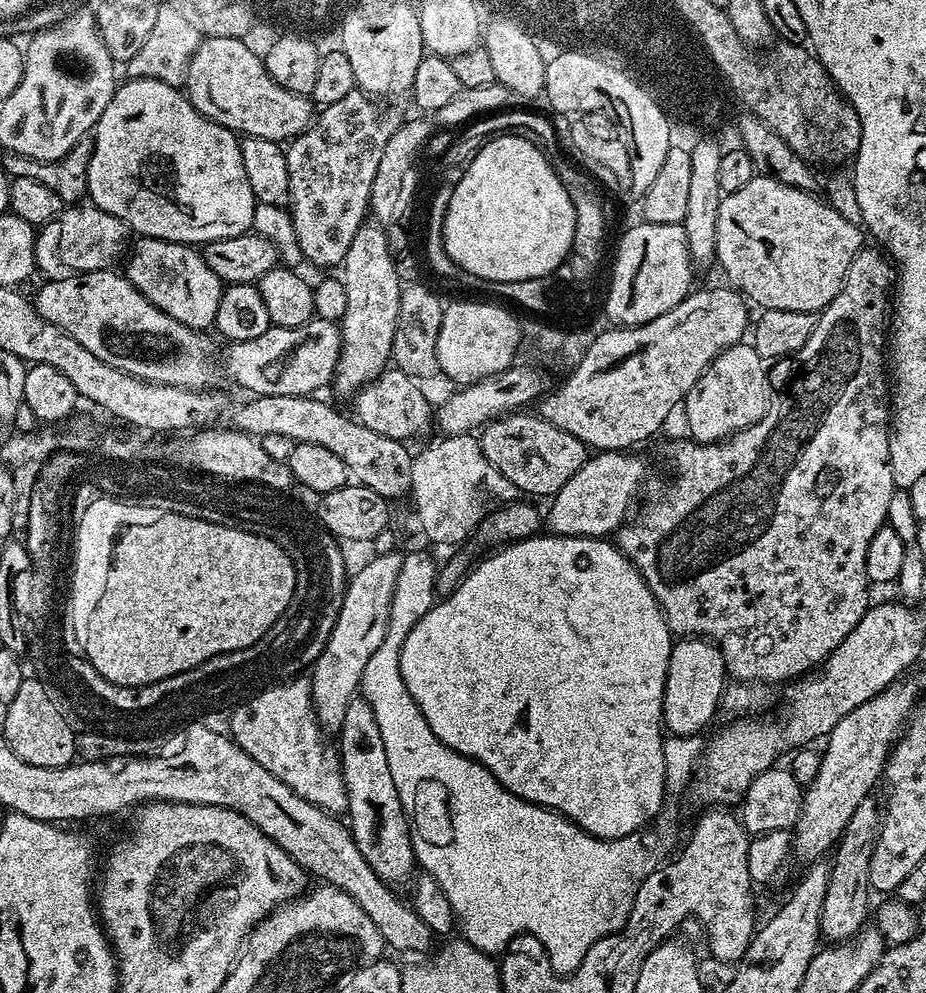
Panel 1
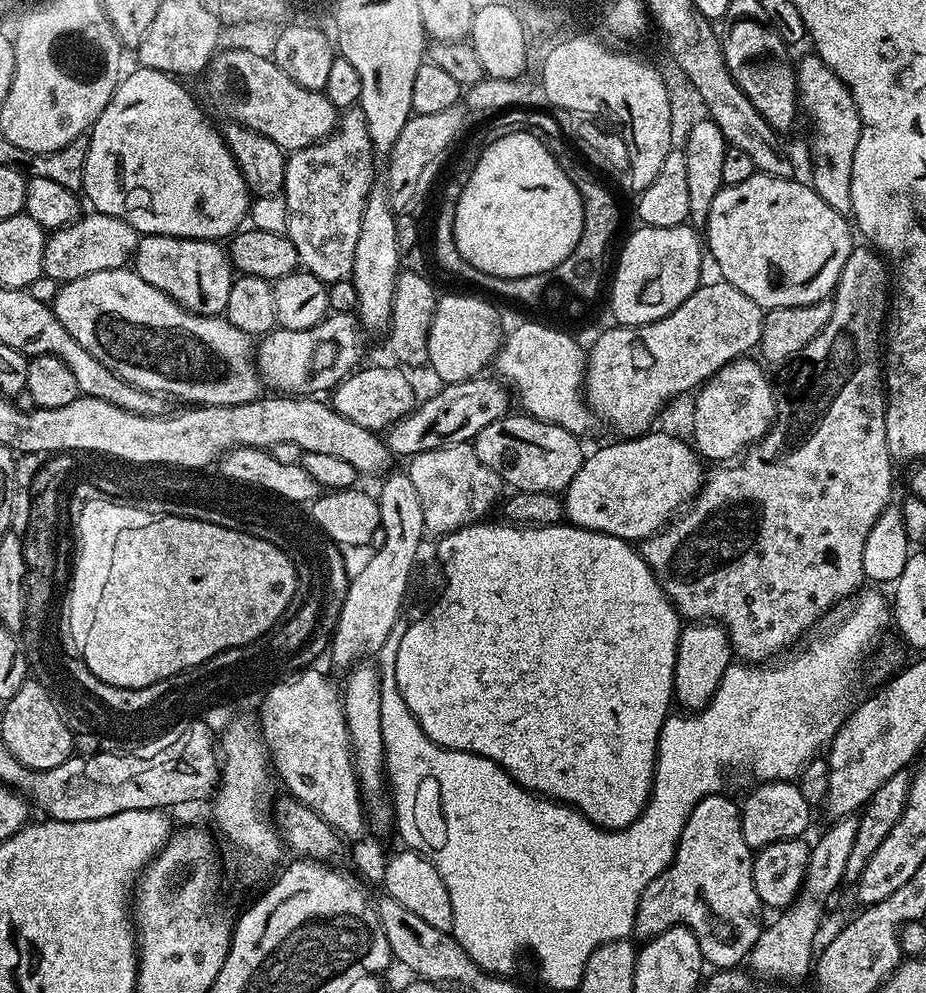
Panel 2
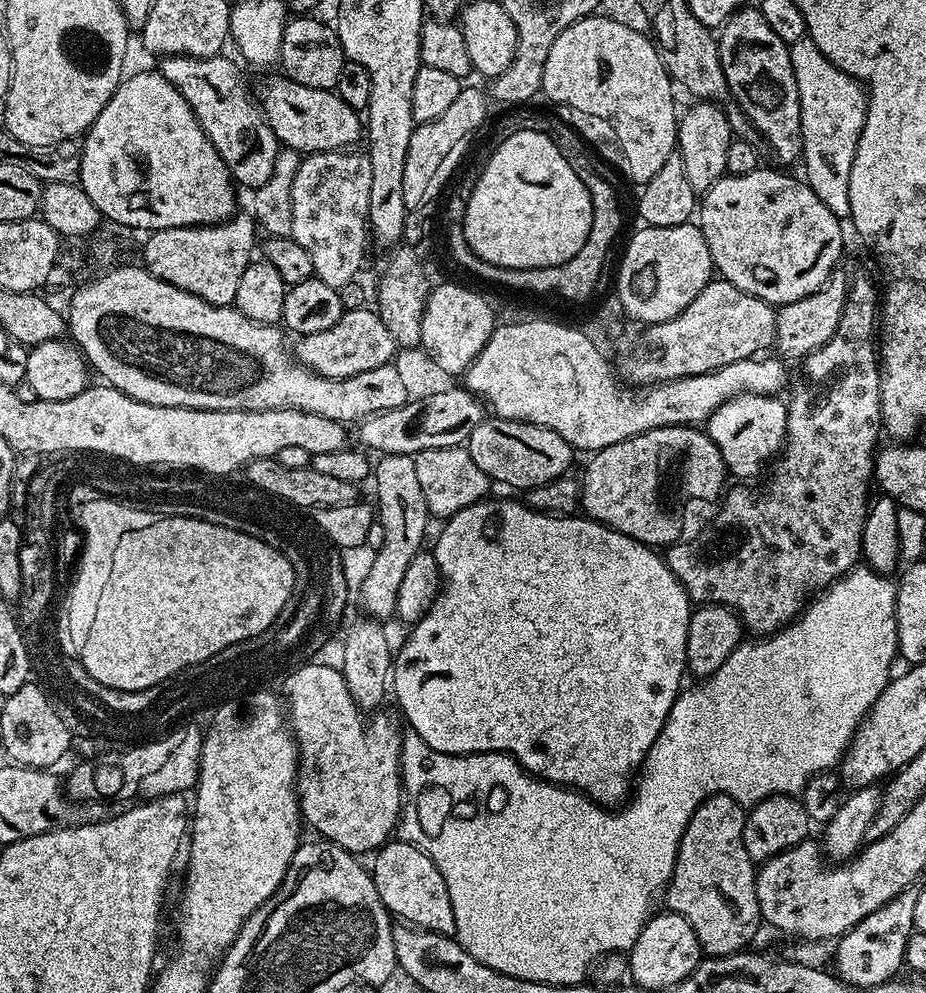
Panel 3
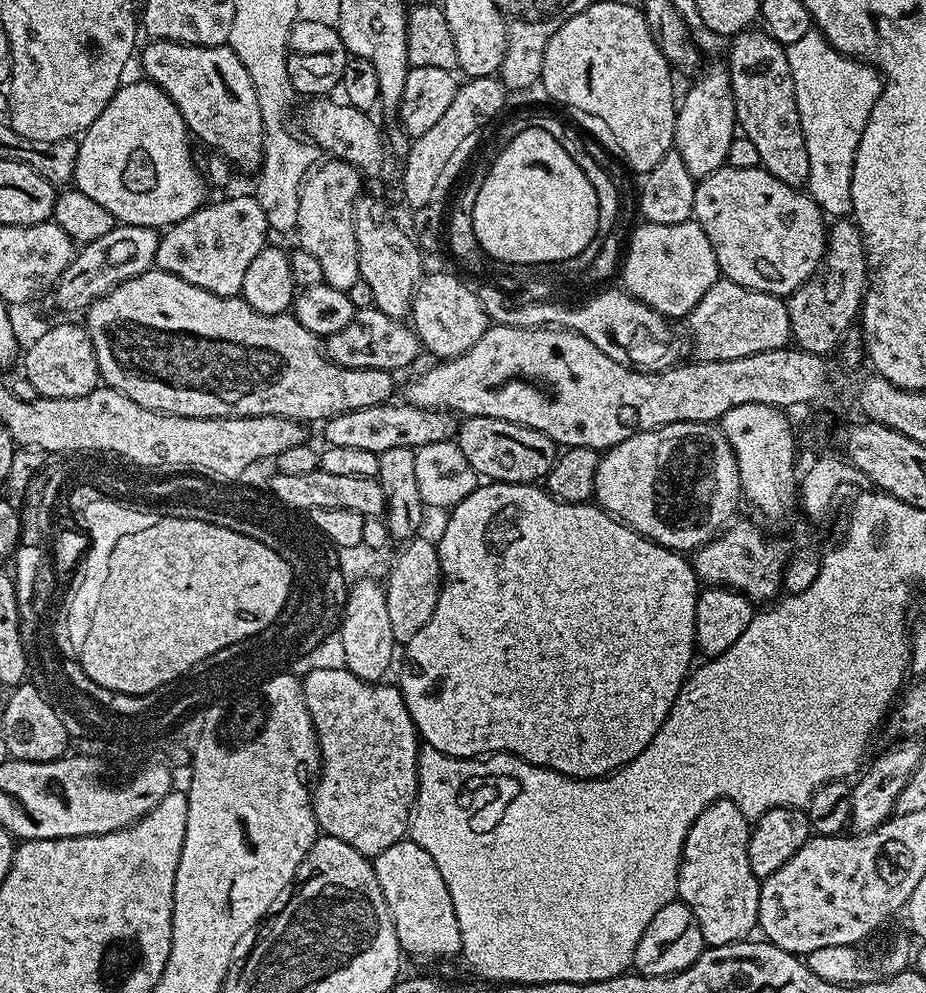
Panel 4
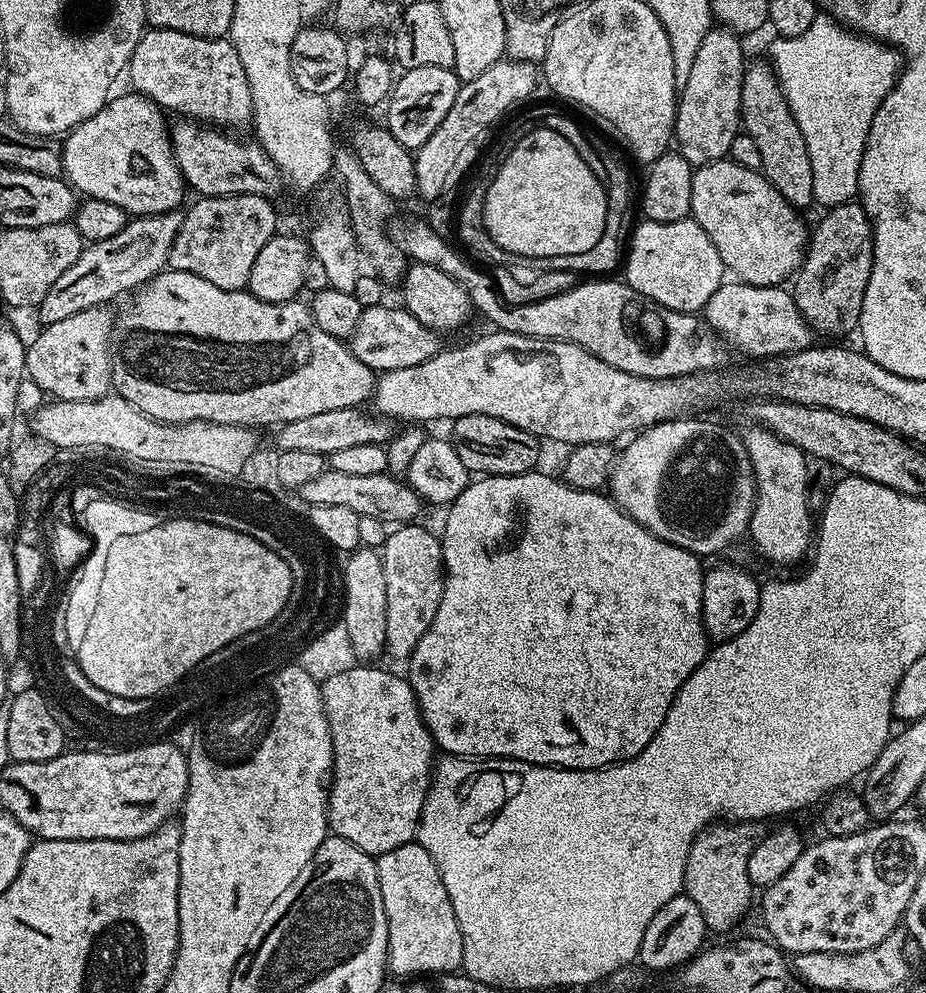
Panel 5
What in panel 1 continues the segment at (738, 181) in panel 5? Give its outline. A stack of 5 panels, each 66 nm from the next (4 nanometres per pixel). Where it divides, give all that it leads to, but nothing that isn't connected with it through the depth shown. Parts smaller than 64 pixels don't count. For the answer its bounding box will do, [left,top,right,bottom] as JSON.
[716,175,861,313]

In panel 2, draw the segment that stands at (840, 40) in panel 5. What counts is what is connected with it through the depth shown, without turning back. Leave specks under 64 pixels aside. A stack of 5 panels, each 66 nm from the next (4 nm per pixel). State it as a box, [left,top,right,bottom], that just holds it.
[795,54,860,217]

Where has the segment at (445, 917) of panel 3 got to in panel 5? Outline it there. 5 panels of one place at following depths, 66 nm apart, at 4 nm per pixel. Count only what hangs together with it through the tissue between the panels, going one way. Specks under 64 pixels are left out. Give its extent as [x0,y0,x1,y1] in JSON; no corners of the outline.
[375,842,464,977]

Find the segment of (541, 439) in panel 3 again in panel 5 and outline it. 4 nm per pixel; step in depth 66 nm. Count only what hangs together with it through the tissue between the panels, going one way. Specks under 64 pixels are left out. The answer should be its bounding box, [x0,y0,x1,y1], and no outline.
[451,414,537,476]

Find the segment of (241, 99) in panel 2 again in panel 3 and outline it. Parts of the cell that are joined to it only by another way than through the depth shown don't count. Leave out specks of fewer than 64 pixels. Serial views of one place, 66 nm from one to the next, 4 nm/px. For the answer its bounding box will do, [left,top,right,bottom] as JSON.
[262,74,362,154]

